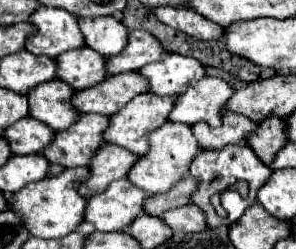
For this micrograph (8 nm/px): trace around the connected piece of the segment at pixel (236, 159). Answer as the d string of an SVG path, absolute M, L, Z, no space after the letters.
M245 144L245 146L225 146L223 150L203 150L193 162L191 162L191 176L199 180L199 188L193 194L193 204L197 204L199 208L205 210L207 214L207 222L209 228L217 228L219 226L219 214L215 212L213 204L211 204L211 196L217 192L225 192L229 186L233 186L237 180L247 180L249 182L249 204L257 202L257 190L269 180L271 176L271 168L267 164L263 164L257 154L253 154L253 150Z

